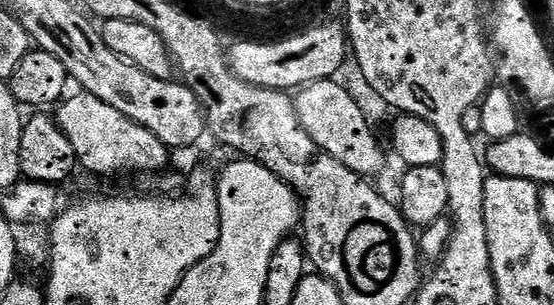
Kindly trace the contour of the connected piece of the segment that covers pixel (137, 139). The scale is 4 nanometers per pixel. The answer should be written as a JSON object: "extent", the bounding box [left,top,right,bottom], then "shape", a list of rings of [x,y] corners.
{"extent":[57,92,169,174],"shape":[[[86,92],[75,93],[79,94],[71,94],[58,107],[57,121],[65,136],[69,136],[78,165],[82,169],[84,166],[91,174],[155,174],[158,170],[168,169],[169,148],[153,132],[129,120],[117,112],[117,108],[97,100],[97,96]]]}

